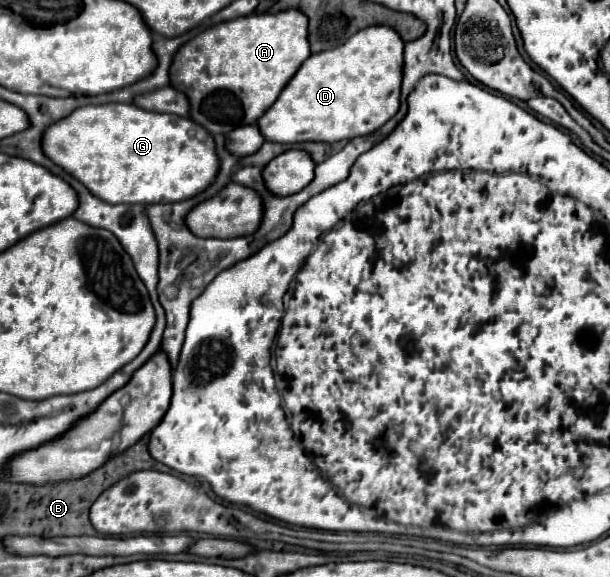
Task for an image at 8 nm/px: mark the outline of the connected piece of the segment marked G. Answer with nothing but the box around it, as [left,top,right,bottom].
[41,103,219,203]

